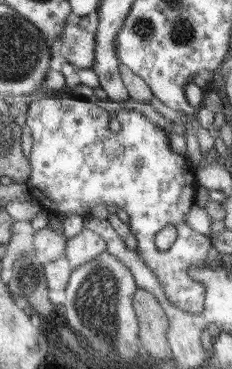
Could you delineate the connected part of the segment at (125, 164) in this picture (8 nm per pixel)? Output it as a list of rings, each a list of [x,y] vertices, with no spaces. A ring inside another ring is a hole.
[[[62,91],[32,101],[27,110],[26,125],[31,128],[33,145],[28,155],[31,175],[26,179],[23,188],[33,199],[49,213],[64,216],[66,220],[73,215],[90,215],[91,209],[98,203],[106,206],[112,203],[124,209],[130,217],[130,232],[137,239],[136,252],[143,258],[145,265],[155,273],[155,278],[159,280],[168,301],[187,313],[199,314],[203,311],[207,288],[191,279],[188,273],[191,267],[203,269],[207,266],[205,261],[212,241],[211,236],[193,230],[185,222],[185,215],[193,207],[194,194],[199,185],[192,163],[185,156],[171,150],[168,132],[147,120],[143,114],[128,108],[117,110],[117,129],[113,129],[111,118],[103,108]],[[167,225],[175,227],[176,242],[169,249],[161,251],[155,246],[154,239]]]

